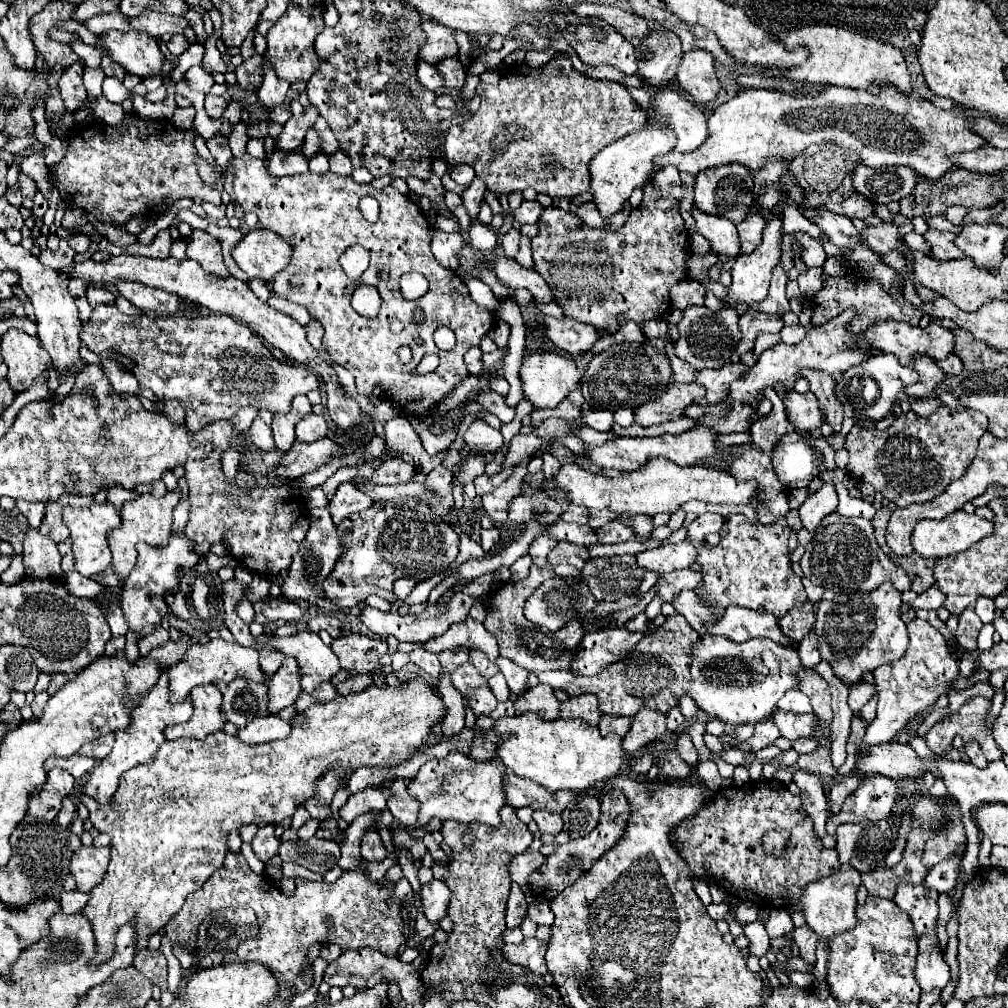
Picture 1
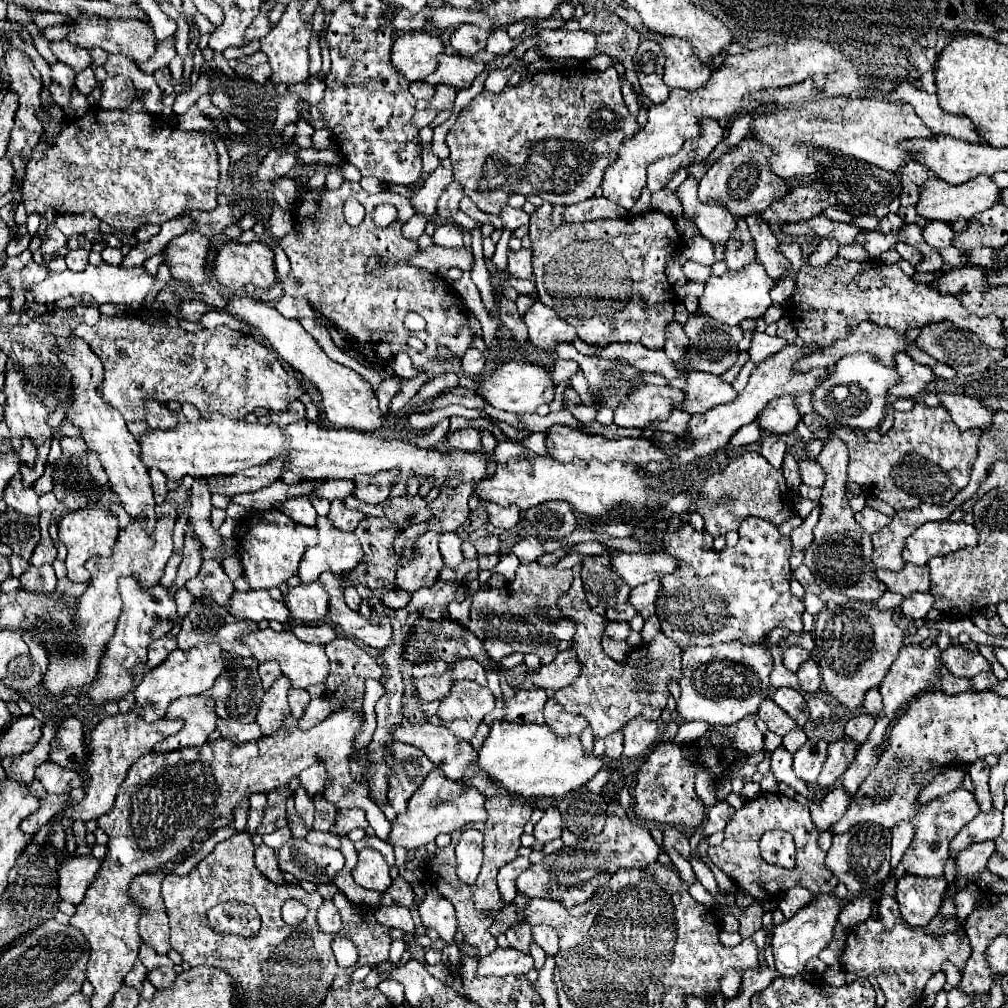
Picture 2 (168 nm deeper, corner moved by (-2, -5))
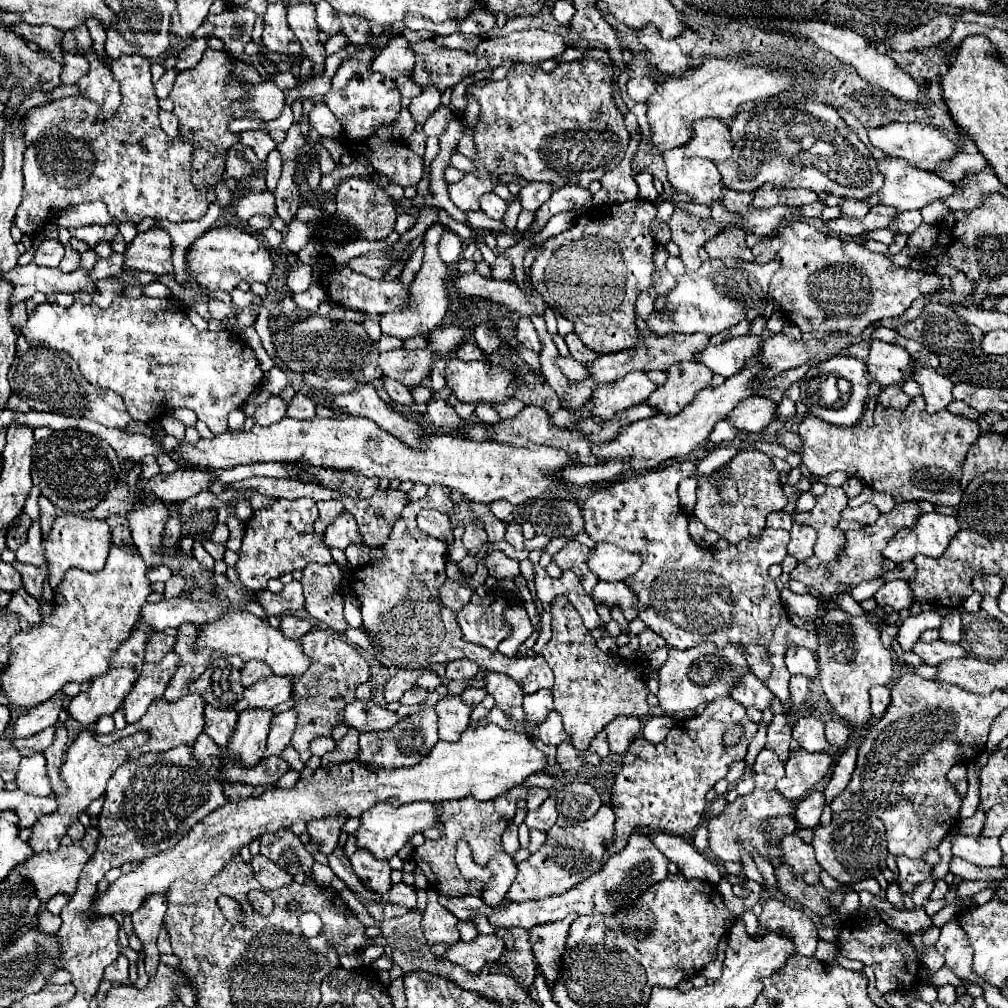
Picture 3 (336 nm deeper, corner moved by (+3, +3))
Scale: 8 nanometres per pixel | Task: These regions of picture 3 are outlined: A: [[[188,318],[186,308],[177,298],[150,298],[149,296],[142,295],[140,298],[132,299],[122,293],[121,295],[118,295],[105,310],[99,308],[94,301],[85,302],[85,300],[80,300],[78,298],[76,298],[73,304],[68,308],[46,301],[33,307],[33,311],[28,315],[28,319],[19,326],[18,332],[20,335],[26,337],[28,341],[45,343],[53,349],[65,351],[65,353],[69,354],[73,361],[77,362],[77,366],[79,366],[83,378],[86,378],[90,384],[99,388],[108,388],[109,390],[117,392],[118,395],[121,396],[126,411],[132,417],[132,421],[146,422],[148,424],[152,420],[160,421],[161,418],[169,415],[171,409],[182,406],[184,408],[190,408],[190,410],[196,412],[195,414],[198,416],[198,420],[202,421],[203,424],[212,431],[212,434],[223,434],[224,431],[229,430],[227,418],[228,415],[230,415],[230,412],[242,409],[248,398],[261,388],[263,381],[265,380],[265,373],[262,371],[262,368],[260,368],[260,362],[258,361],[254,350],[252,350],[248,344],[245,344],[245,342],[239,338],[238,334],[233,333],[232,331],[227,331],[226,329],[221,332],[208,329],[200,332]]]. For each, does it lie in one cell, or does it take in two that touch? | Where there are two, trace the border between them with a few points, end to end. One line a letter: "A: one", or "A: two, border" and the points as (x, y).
A: one

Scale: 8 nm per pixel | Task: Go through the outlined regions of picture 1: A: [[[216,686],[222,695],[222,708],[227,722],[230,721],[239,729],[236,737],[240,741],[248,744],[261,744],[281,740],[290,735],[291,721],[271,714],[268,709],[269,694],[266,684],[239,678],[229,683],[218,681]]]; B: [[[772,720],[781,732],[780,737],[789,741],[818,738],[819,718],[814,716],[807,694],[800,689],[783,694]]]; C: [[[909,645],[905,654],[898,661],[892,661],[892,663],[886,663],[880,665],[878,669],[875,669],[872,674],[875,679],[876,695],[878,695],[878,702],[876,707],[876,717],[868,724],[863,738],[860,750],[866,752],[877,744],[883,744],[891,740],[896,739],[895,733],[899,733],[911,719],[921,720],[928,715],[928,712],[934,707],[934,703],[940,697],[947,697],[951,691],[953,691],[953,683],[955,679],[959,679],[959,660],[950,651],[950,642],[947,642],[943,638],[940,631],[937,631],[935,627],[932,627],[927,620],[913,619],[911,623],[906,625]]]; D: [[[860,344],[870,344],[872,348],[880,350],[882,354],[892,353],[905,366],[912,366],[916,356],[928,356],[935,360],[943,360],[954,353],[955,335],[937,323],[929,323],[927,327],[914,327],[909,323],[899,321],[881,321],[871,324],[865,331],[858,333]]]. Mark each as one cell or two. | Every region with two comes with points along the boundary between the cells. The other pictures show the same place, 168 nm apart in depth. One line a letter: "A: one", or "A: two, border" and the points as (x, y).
A: two, border (272, 714), (253, 718), (239, 729)
B: two, border (777, 708), (795, 713), (812, 713)
C: one
D: one

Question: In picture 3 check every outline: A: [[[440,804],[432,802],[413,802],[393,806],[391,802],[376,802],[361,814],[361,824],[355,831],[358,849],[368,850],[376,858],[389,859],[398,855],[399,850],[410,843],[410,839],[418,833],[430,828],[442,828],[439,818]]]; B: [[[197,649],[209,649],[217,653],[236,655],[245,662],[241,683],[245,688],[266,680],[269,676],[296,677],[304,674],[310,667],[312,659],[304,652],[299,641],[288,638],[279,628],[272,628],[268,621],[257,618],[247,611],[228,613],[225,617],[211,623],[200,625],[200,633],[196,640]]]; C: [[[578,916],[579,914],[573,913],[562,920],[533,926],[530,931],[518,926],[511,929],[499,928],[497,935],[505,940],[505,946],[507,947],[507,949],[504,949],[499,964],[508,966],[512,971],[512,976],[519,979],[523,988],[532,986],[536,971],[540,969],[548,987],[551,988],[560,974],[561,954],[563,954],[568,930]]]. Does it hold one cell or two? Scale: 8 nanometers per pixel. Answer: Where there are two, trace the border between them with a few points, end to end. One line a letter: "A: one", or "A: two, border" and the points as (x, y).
A: one
B: two, border (245, 663), (251, 659), (259, 659), (271, 669), (273, 674)
C: two, border (530, 931), (531, 949), (537, 968)

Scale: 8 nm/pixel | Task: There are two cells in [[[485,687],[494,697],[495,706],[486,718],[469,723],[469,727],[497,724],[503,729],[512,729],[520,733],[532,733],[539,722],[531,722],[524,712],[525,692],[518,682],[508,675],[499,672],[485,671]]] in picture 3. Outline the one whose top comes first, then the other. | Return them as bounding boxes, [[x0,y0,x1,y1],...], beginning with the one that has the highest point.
[[485,671,539,732],[469,706,525,733]]

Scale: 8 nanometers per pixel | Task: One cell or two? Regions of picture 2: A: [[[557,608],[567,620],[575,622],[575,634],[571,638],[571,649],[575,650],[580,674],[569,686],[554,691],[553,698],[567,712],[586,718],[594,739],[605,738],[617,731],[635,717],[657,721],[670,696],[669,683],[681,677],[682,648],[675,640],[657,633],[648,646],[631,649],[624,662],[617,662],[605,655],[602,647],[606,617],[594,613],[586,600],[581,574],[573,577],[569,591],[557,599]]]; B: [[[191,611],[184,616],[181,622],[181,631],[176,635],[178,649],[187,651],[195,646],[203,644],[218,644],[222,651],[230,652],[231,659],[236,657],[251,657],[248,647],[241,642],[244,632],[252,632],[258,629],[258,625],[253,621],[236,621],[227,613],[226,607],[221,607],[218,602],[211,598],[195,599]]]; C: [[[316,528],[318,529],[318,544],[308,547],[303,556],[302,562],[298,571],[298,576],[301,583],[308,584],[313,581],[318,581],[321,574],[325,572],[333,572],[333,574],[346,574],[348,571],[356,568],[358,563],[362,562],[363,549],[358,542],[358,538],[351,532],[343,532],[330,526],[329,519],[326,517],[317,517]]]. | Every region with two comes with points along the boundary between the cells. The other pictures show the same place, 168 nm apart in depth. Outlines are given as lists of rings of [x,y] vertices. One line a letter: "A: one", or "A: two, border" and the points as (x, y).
A: one
B: one
C: one

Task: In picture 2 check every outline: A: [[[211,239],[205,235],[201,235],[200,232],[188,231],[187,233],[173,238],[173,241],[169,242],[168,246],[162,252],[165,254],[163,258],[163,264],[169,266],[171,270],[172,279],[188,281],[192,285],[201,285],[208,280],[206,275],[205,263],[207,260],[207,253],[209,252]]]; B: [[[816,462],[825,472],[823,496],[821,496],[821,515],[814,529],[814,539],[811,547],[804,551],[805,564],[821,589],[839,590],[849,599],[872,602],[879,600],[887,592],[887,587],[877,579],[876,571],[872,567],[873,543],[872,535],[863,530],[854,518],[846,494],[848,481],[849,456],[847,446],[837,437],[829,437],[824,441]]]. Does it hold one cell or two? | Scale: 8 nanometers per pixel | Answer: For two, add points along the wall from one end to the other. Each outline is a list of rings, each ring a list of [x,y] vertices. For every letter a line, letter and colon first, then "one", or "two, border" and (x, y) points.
A: one
B: one

